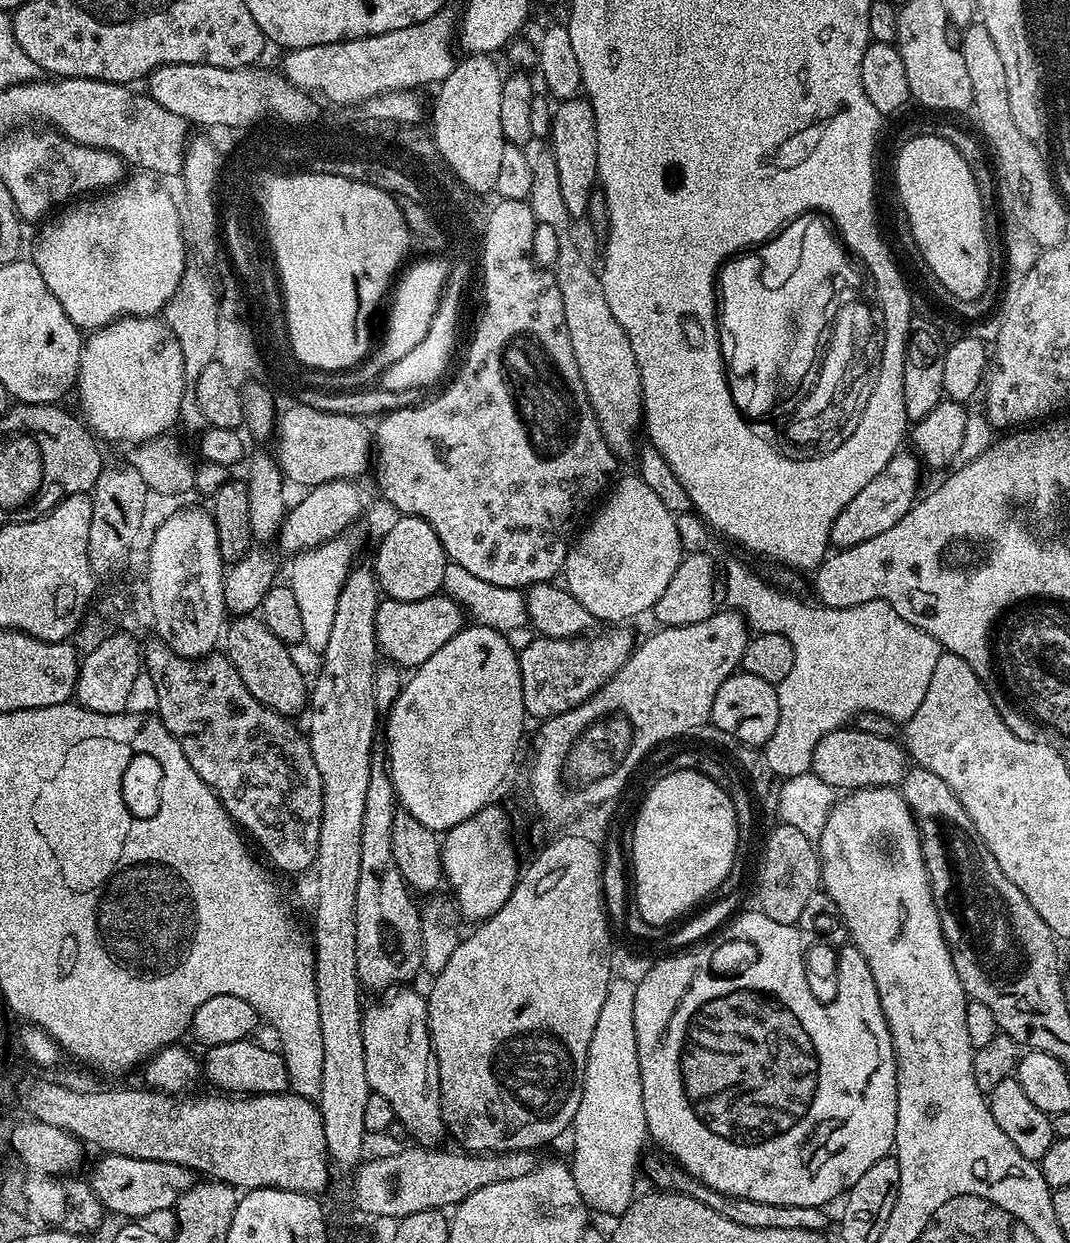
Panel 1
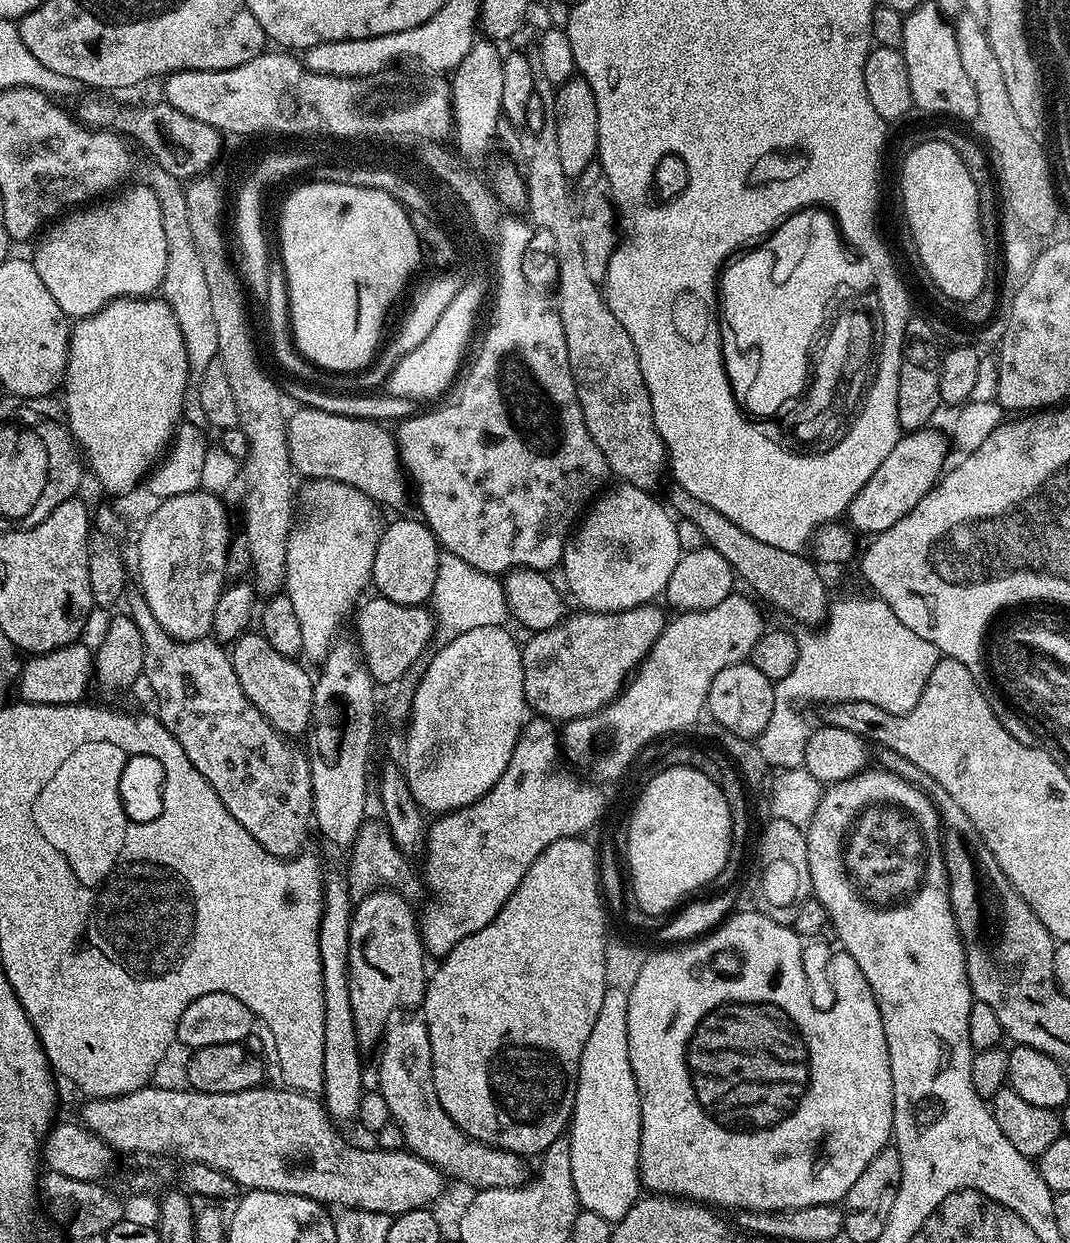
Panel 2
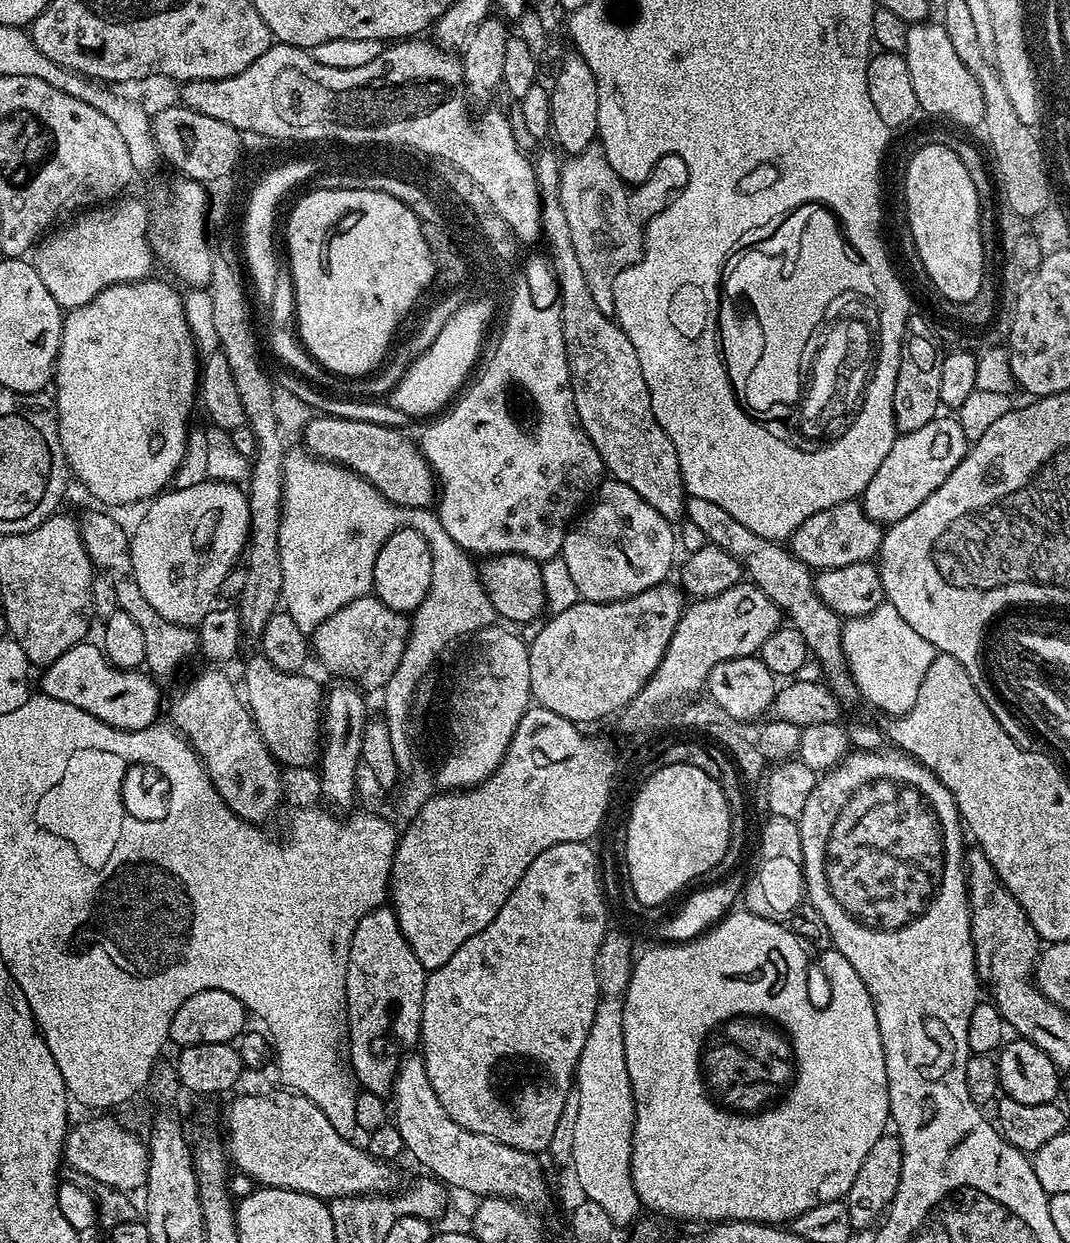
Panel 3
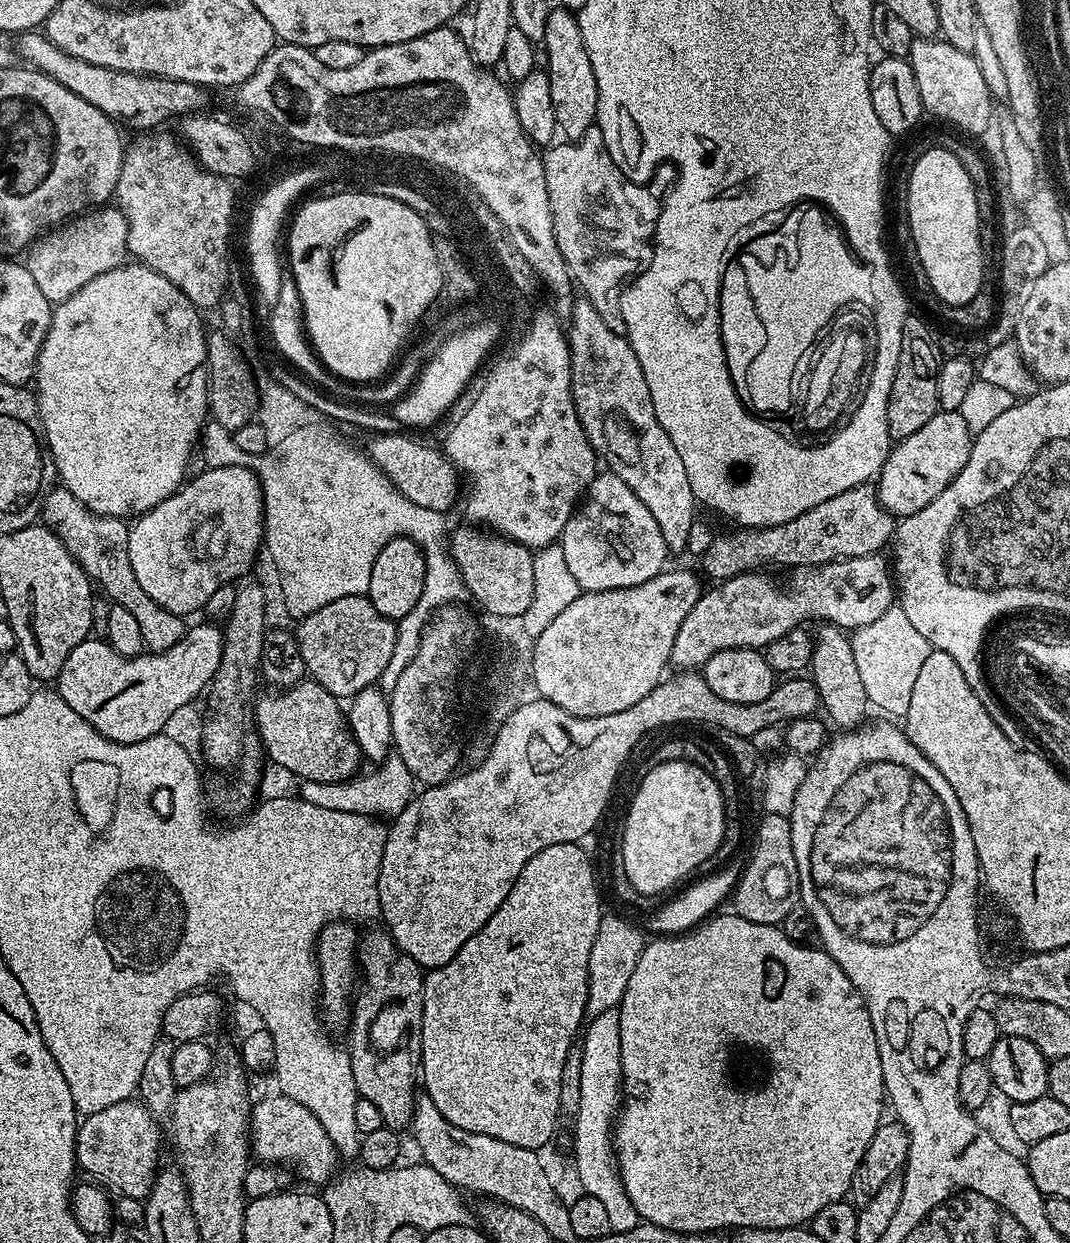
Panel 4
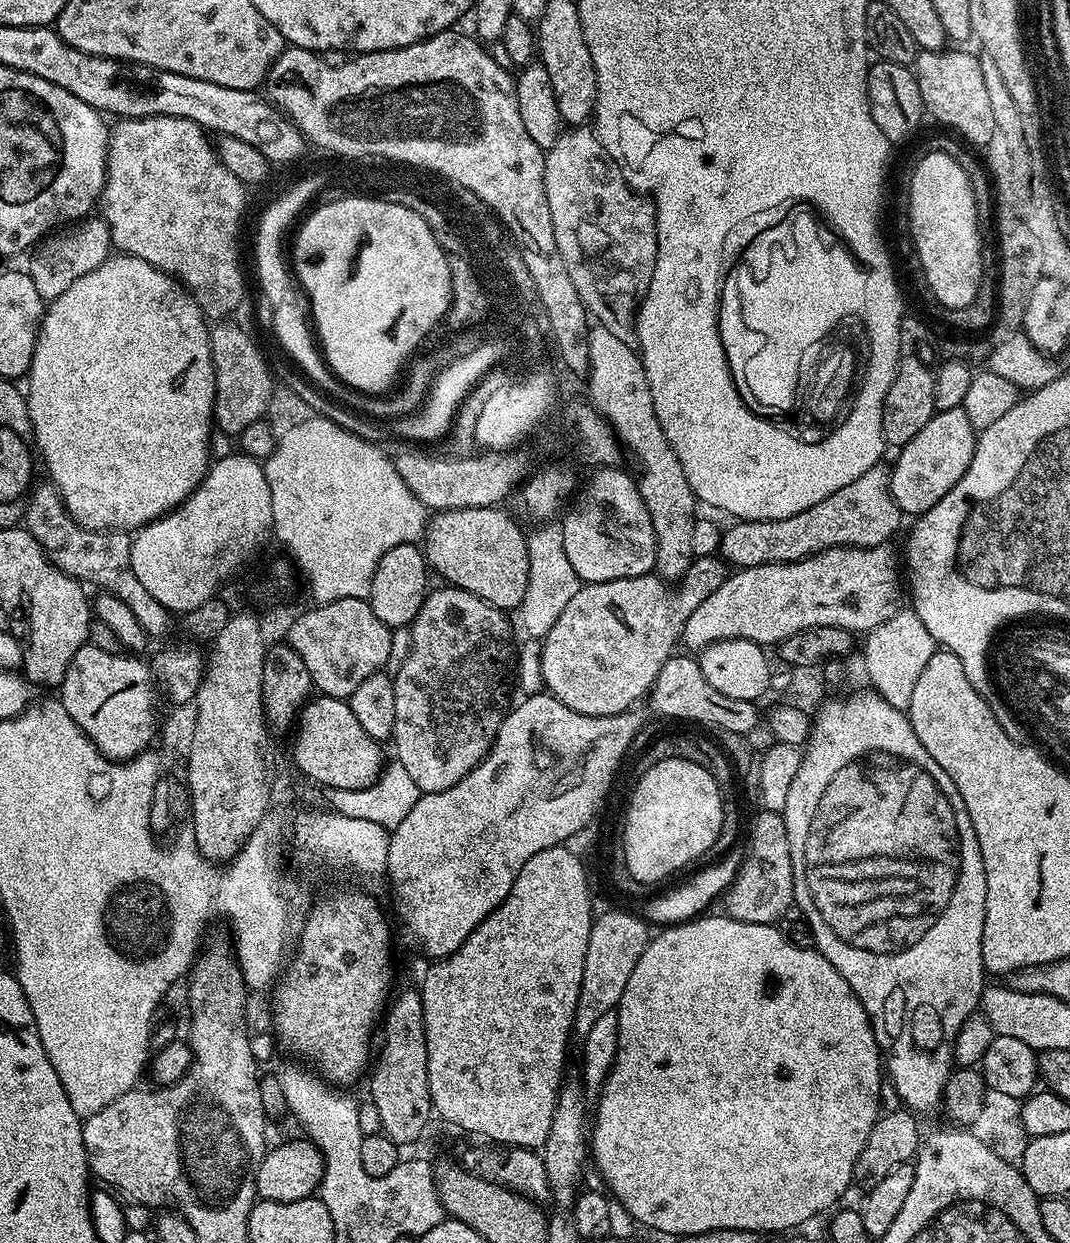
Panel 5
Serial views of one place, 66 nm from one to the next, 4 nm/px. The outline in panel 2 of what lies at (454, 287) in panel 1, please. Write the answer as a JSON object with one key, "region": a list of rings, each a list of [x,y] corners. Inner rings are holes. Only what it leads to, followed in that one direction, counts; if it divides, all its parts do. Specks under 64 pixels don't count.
{"region":[[[466,280],[460,285],[458,293],[454,294],[454,298],[446,306],[441,318],[438,318],[437,325],[430,330],[429,337],[417,349],[402,358],[391,372],[384,387],[387,395],[403,400],[423,402],[423,400],[432,400],[446,394],[444,392],[452,382],[455,383],[461,371],[460,364],[474,330],[478,310],[486,295],[488,295],[487,289],[484,289],[478,282]]]}

